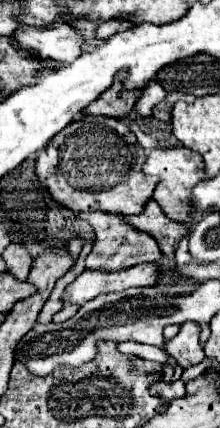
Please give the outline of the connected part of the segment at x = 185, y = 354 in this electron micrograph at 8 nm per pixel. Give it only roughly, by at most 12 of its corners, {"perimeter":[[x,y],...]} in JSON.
{"perimeter":[[184,323],[166,353],[182,369],[204,359],[196,323]]}

